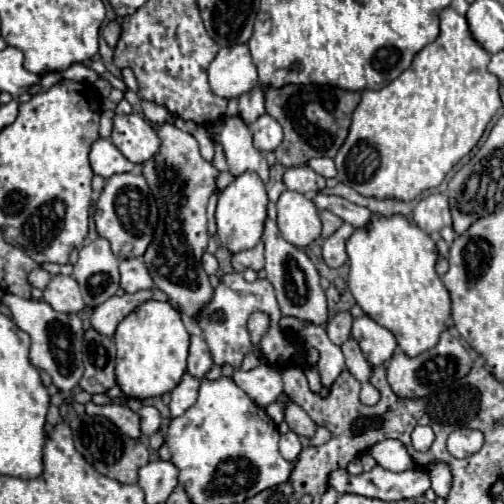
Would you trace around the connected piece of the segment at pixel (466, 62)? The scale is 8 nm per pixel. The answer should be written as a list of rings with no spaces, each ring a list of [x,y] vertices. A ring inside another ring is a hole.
[[[452,8],[440,12],[440,36],[416,54],[412,68],[404,70],[380,90],[362,92],[362,100],[352,114],[348,138],[334,158],[338,182],[354,188],[362,196],[396,198],[402,202],[410,202],[420,192],[438,186],[452,166],[478,144],[490,118],[502,108],[498,78],[486,70],[488,58],[490,54],[470,36],[464,16]]]

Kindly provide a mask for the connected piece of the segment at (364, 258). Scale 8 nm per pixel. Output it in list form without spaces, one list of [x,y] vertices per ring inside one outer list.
[[[406,216],[372,218],[368,228],[354,230],[346,252],[350,258],[348,288],[364,314],[388,328],[406,356],[434,348],[450,318],[450,294],[434,270],[434,240]]]

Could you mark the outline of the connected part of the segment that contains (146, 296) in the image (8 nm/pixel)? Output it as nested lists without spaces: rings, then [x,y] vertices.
[[[140,290],[134,294],[124,294],[124,296],[112,296],[108,298],[104,304],[96,306],[92,316],[90,316],[90,324],[100,330],[100,334],[104,336],[112,336],[116,326],[120,324],[122,318],[126,318],[138,304],[148,302],[148,300],[168,300],[168,296],[162,290]]]

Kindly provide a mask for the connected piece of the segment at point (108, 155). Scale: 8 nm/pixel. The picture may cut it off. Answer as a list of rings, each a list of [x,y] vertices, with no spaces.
[[[98,138],[96,142],[92,142],[90,166],[92,166],[94,174],[98,174],[102,178],[110,178],[112,174],[134,170],[134,164],[128,162],[128,158],[124,158],[120,154],[120,150],[116,150],[116,146],[112,146],[112,142],[108,138]]]

